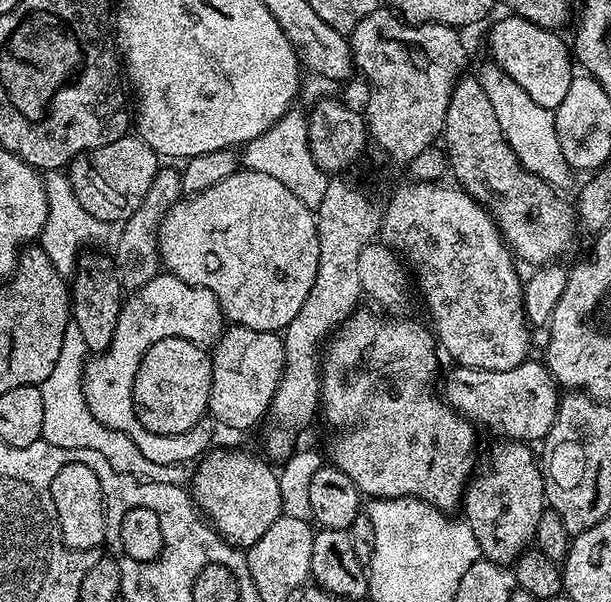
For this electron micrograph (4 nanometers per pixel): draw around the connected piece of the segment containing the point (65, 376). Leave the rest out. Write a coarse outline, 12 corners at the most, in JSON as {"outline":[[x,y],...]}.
{"outline":[[68,324],[40,386],[43,440],[98,451],[127,477],[187,486],[184,465],[146,459],[84,398],[89,351]]}

